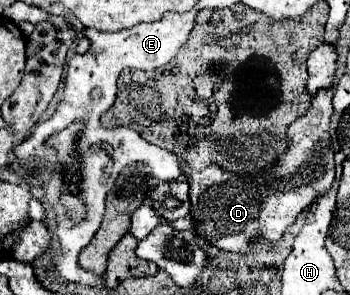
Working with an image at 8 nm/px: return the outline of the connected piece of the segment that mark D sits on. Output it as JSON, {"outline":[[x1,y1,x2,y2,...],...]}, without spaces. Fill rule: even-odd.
{"outline":[[320,89,308,113,288,127,288,151,278,165,260,175,234,175,216,165,190,173,192,233,224,251,248,251,248,243,262,237,274,243,296,215,306,209,334,181,334,151,330,143,332,89]]}

